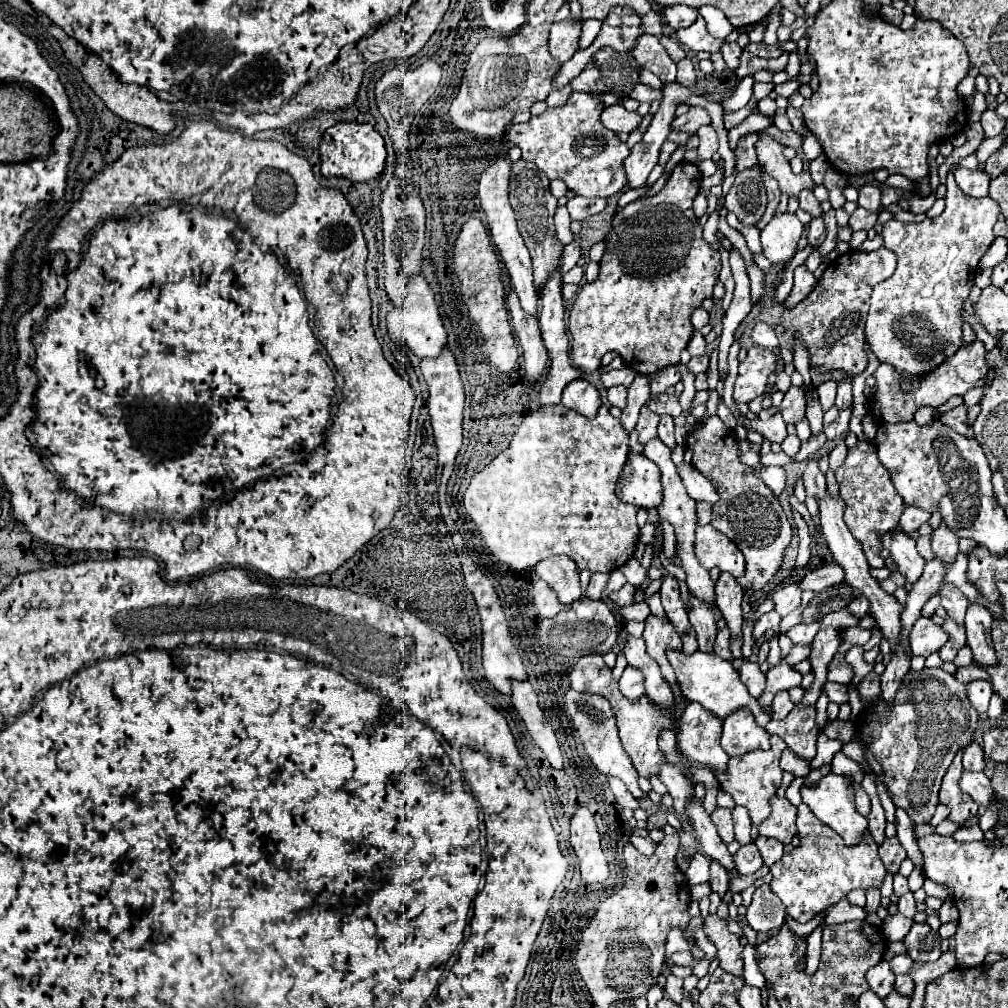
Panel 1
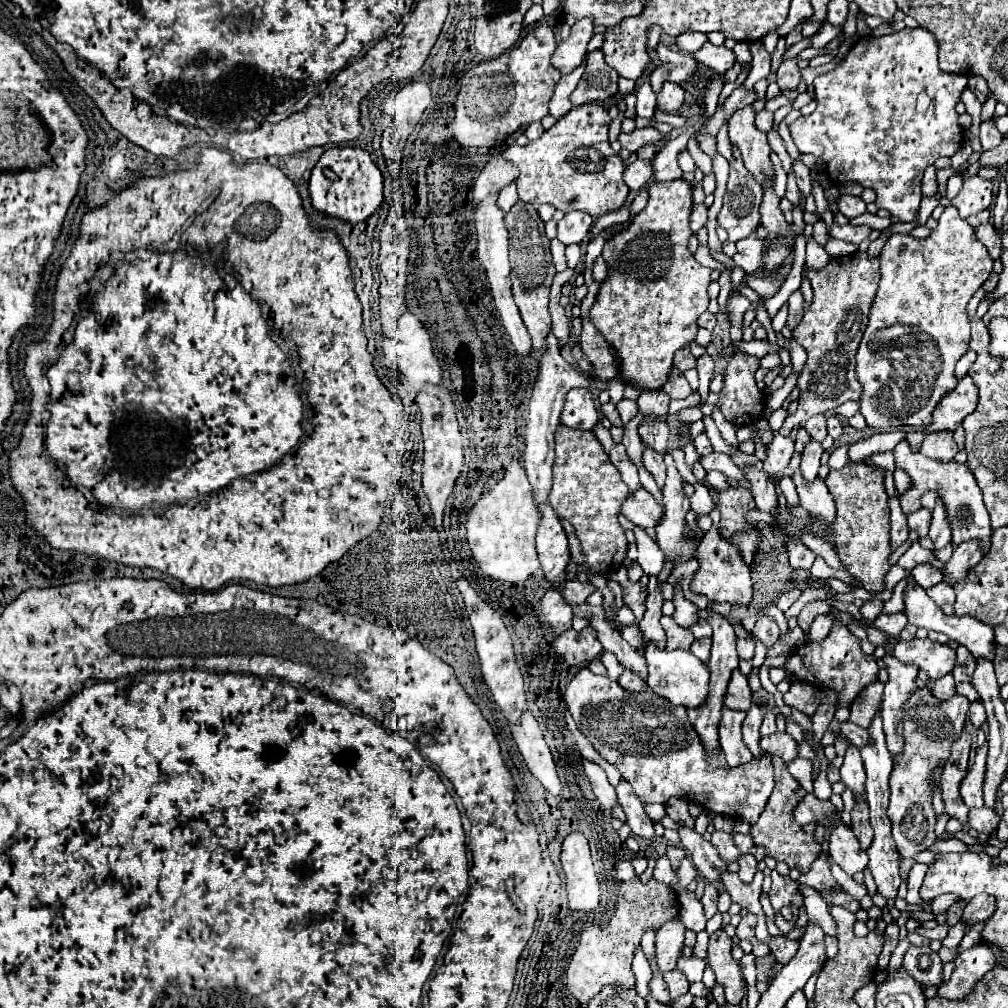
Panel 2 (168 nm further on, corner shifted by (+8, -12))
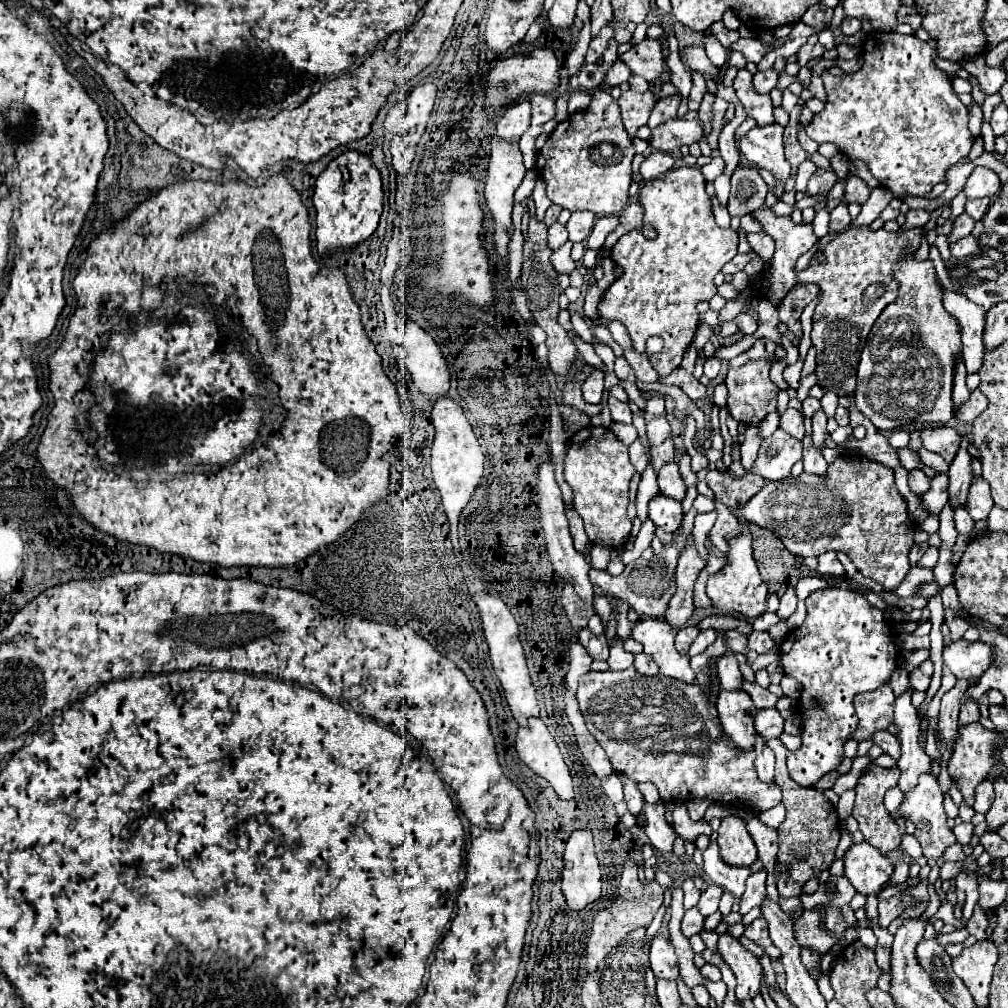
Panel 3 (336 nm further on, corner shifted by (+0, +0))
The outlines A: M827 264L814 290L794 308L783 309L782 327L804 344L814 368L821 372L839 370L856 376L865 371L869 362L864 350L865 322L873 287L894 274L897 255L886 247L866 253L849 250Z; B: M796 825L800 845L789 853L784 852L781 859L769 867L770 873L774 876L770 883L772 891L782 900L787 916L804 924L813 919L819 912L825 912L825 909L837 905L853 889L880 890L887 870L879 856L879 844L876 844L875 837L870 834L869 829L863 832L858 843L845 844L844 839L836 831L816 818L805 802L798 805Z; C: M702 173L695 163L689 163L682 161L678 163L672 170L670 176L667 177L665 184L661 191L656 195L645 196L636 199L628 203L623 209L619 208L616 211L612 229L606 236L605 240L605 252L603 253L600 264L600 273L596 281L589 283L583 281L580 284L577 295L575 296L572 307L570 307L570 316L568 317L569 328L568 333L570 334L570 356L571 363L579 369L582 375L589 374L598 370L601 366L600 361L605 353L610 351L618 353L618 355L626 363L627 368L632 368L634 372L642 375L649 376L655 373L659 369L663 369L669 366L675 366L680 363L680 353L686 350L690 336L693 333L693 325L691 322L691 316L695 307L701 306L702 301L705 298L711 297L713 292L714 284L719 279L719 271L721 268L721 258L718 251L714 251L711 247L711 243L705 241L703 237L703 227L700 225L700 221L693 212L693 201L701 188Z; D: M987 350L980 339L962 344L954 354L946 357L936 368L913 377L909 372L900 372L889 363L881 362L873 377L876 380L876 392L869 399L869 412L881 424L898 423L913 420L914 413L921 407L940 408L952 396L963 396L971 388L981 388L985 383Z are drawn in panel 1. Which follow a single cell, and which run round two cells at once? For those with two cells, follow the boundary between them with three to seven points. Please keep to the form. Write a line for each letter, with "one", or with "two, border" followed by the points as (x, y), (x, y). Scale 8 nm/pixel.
A: one
B: one
C: one
D: one

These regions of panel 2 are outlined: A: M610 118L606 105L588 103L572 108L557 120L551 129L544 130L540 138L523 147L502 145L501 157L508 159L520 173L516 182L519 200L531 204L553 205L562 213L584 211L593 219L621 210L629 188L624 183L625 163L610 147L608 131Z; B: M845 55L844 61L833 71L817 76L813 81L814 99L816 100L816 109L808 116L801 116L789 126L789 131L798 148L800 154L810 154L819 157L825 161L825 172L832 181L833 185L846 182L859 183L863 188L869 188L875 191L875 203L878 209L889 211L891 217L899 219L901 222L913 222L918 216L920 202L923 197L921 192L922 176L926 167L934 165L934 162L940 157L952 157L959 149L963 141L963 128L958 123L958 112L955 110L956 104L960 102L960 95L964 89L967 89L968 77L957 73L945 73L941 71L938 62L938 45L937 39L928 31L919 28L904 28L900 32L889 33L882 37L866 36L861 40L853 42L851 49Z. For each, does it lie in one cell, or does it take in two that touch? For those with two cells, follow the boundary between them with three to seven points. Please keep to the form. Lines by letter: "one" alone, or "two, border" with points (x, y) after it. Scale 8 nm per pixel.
A: one
B: one

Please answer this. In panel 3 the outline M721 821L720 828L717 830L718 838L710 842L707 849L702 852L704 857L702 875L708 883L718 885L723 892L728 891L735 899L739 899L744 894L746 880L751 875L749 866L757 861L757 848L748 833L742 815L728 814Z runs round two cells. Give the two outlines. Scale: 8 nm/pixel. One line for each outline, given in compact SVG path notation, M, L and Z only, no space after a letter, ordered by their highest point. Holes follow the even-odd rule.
M728 814L721 821L715 841L723 862L730 866L751 866L757 861L757 848L742 815Z
M712 841L707 849L702 852L703 873L708 883L718 885L723 892L732 893L735 899L739 899L744 894L745 883L751 875L749 866L730 866L722 860L719 854L718 842Z

